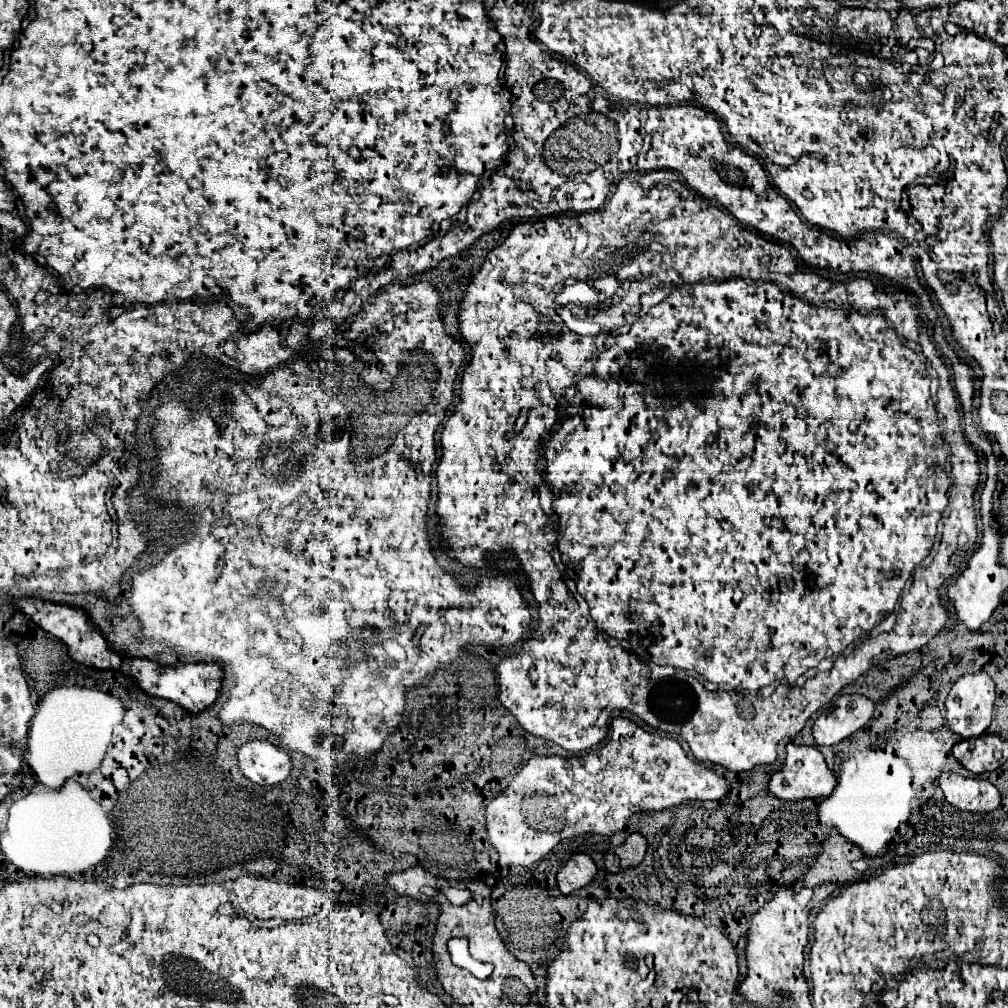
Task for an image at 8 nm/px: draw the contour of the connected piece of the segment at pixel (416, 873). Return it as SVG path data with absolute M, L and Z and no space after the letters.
M411 867L407 871L389 875L389 885L393 885L399 895L413 895L419 899L425 897L421 893L421 875L427 875L427 871L423 871L421 867Z

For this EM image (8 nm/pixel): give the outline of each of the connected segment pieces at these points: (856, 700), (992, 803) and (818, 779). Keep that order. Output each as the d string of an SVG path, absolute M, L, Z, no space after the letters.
M841 695L829 711L823 711L813 723L813 737L817 745L835 745L861 727L873 715L875 703L865 695Z
M941 773L939 783L947 803L961 811L987 813L997 809L1001 803L999 789L985 779L963 777L959 773Z
M787 745L787 759L781 771L777 771L769 781L769 791L783 801L803 801L803 799L819 799L829 797L837 785L837 777L825 763L825 757L815 747L805 745Z

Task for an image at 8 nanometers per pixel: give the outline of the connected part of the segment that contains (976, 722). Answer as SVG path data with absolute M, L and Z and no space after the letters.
M985 673L963 675L949 691L945 707L953 733L969 739L981 737L991 725L995 703L995 683Z

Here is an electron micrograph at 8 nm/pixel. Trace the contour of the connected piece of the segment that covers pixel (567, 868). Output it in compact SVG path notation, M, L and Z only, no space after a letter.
M577 853L573 855L557 873L557 885L563 895L571 895L577 889L587 887L597 875L597 865L589 855Z

